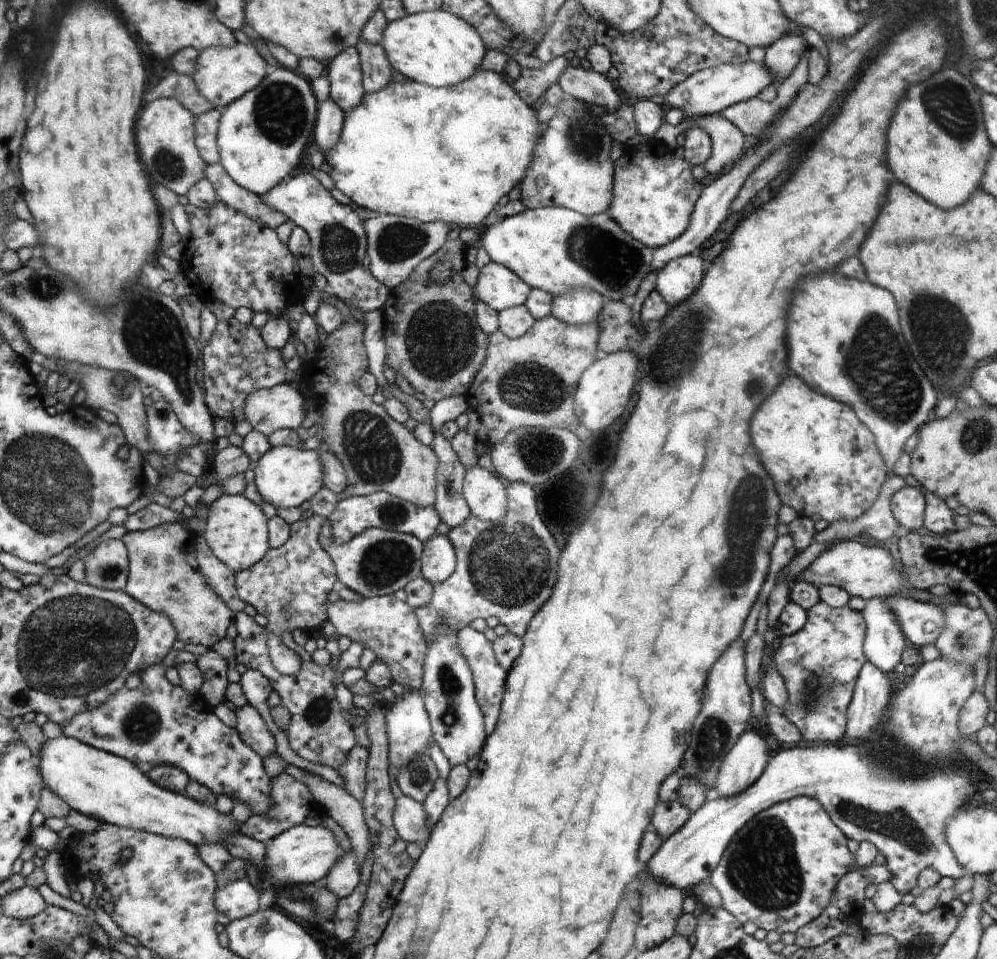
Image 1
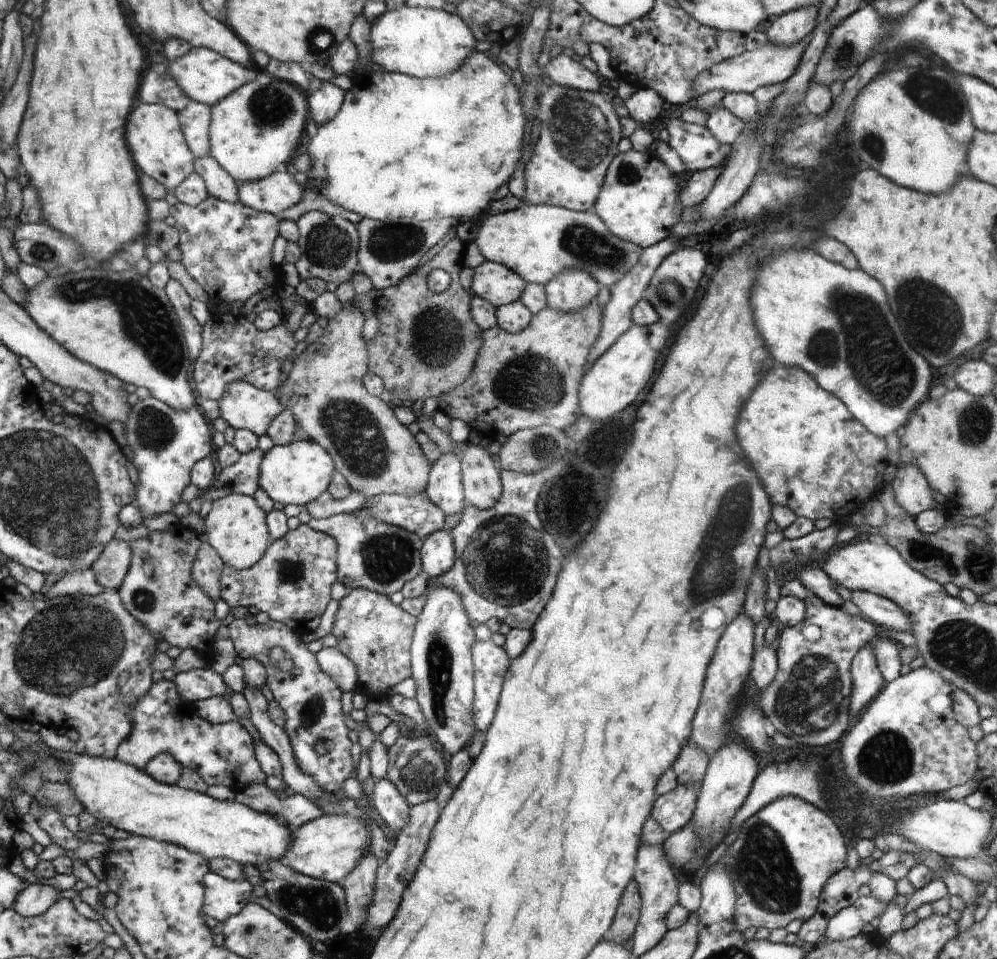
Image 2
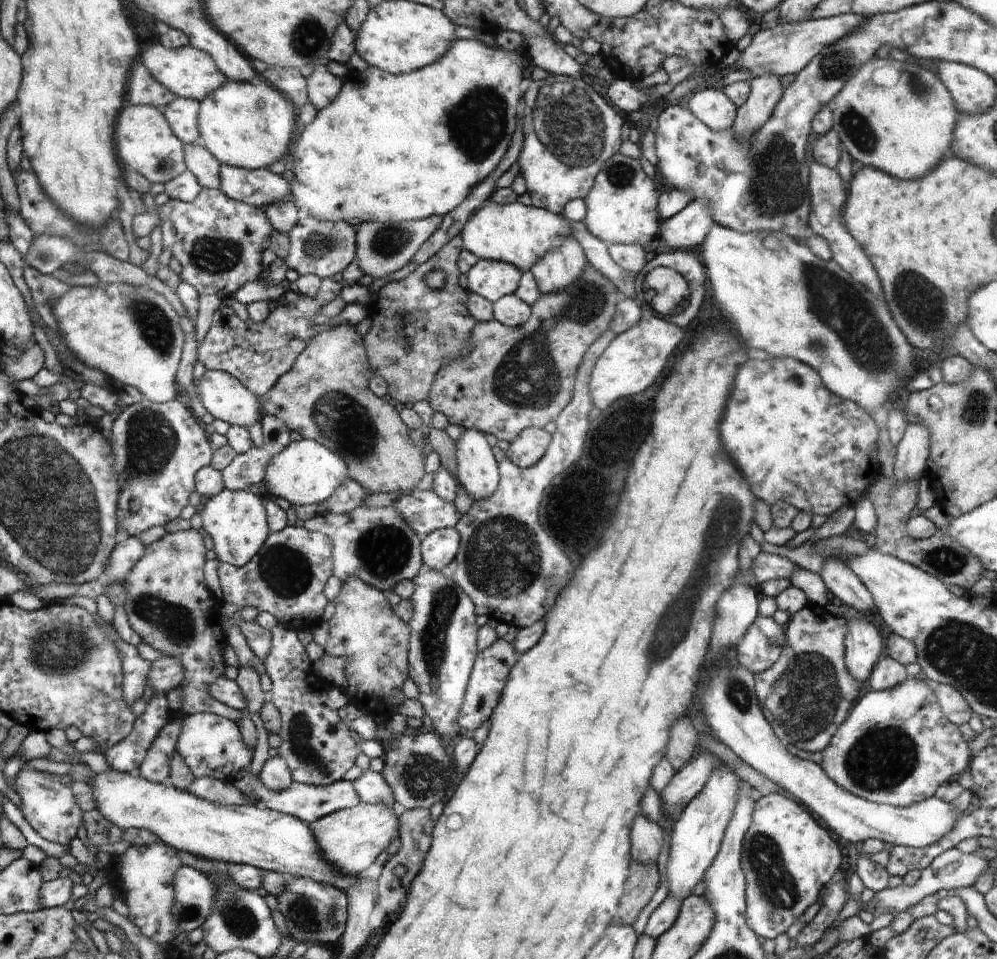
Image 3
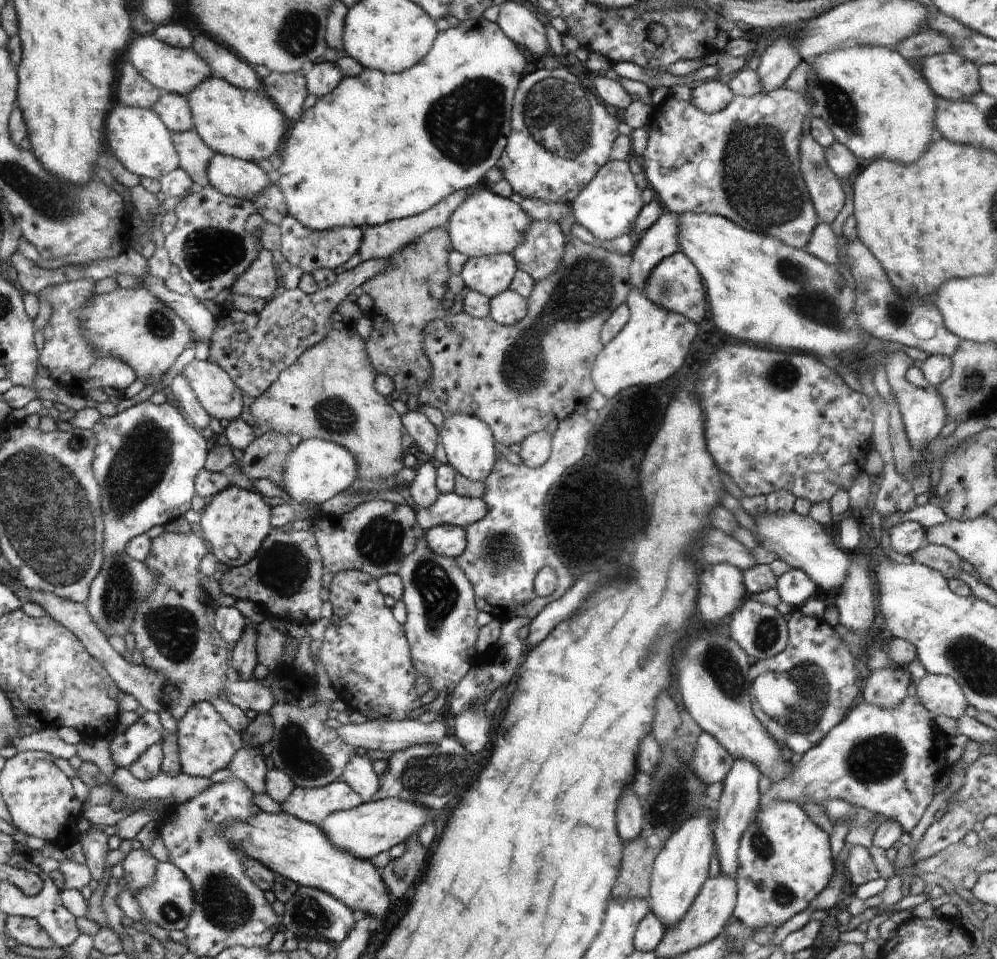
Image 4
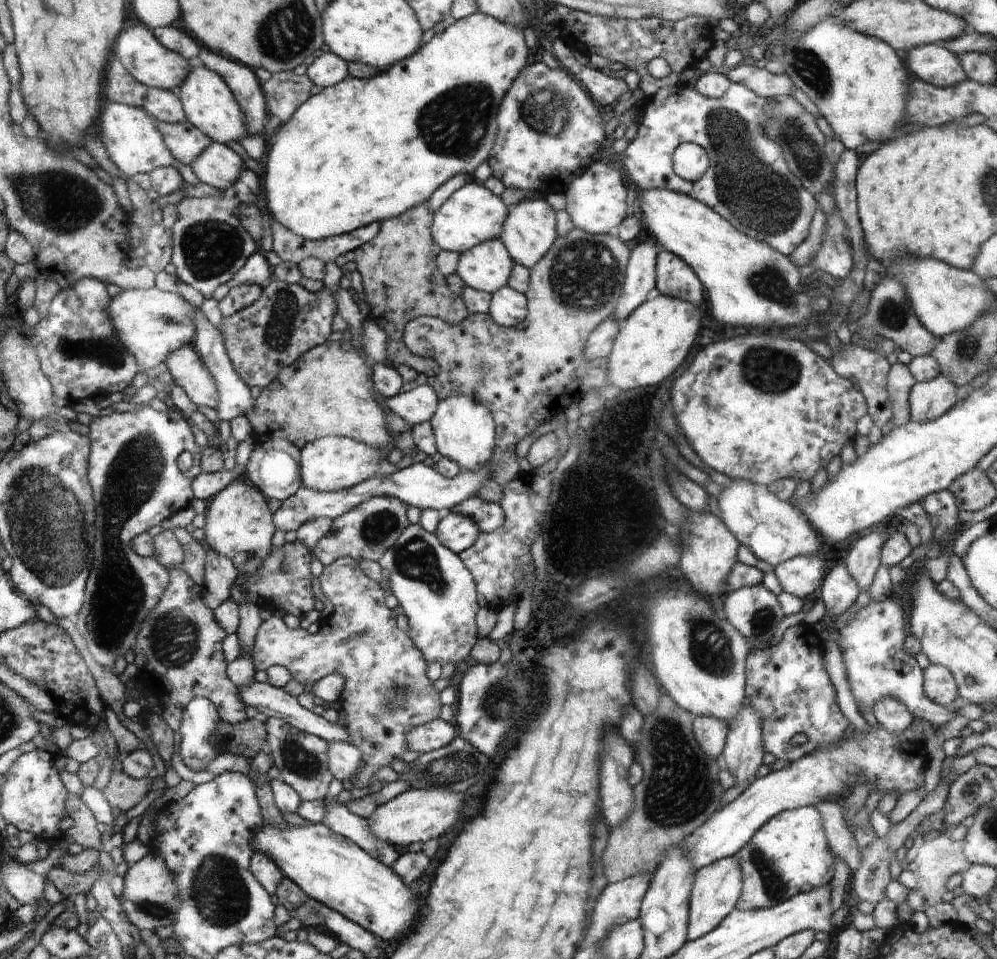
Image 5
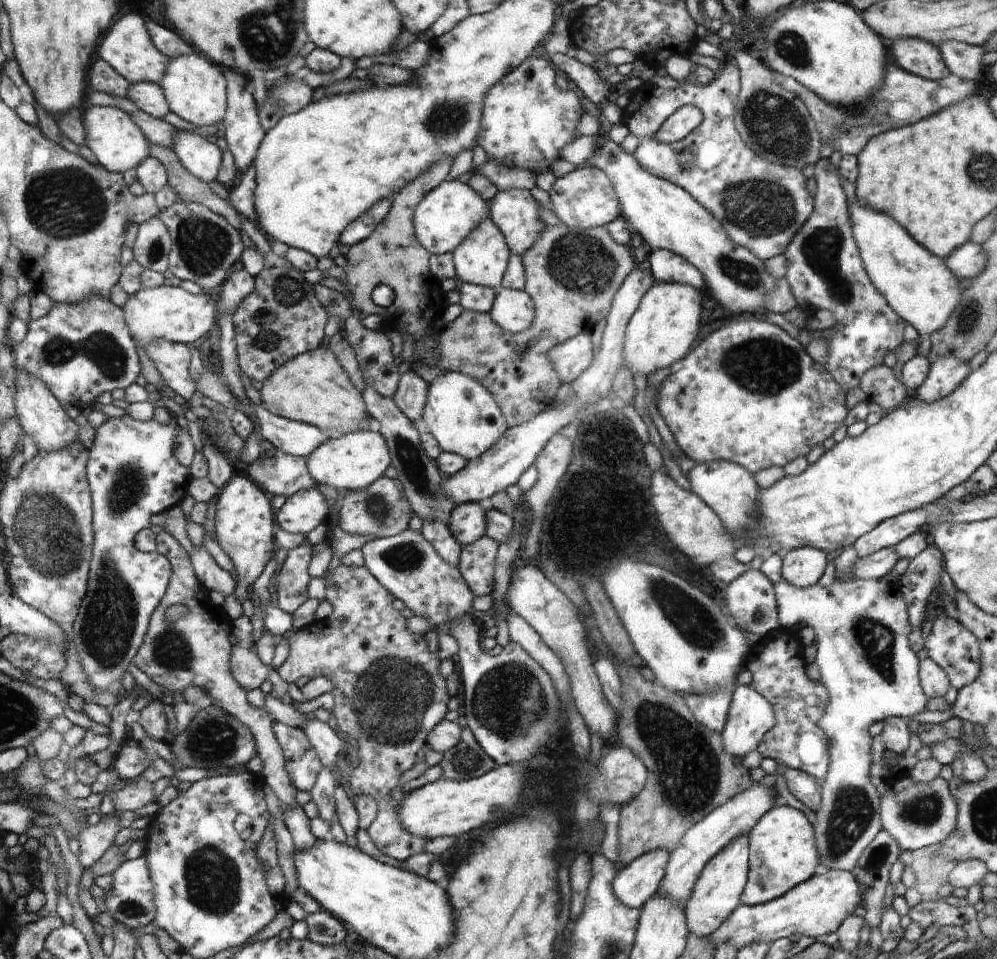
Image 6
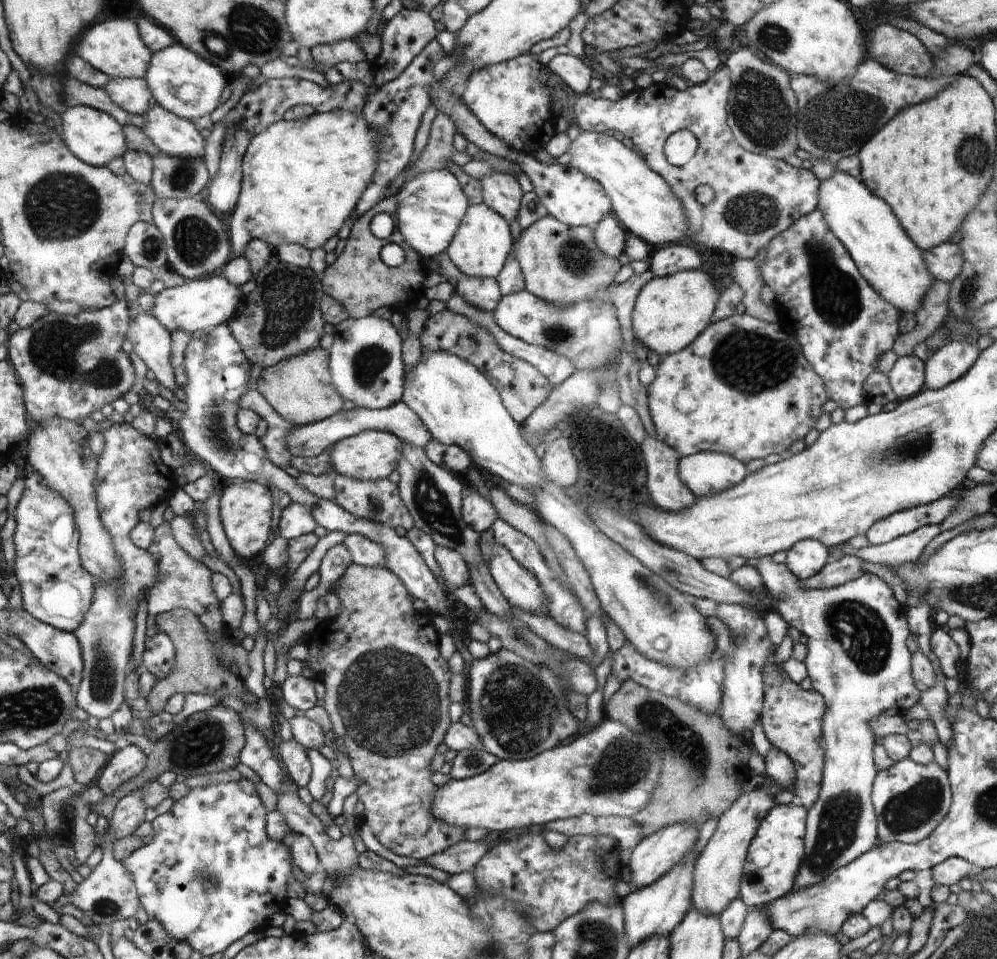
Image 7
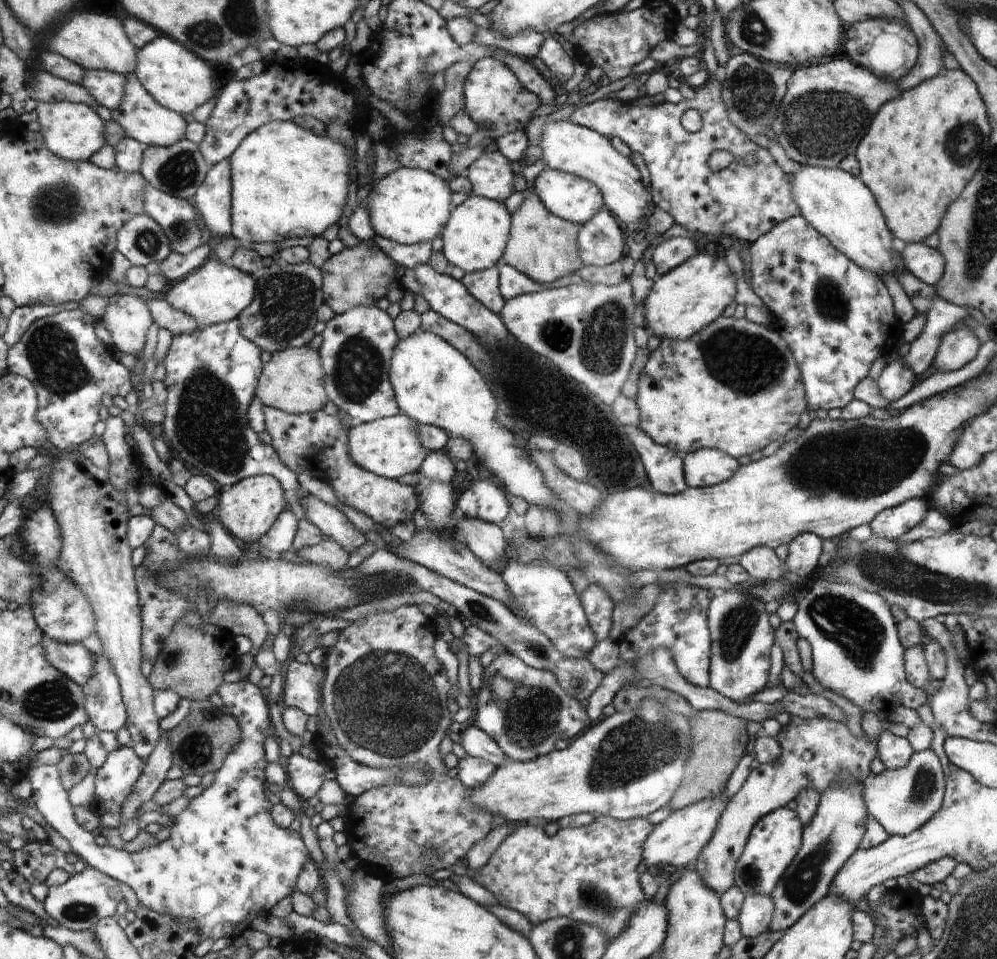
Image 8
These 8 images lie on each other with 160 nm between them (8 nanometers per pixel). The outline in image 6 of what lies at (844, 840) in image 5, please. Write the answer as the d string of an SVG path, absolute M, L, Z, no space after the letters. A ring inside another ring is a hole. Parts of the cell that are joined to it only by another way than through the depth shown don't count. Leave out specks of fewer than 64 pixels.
M788 767L782 776L790 793L810 810L816 811L820 806L822 783L814 776L792 767Z

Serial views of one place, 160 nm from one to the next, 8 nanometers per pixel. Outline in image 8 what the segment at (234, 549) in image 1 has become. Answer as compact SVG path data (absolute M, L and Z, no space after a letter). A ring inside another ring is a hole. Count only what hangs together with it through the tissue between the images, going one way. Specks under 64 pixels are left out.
M270 475L246 477L240 483L234 484L230 490L218 493L214 516L238 542L241 540L258 542L271 530L274 520L280 518L280 512L284 510L284 495L284 489L276 477Z

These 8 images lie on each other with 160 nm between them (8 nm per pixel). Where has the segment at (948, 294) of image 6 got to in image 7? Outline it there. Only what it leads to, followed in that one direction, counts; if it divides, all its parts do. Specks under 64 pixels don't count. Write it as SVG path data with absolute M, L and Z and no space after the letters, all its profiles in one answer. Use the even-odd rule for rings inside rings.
M842 171L819 187L819 206L830 228L850 252L861 275L899 311L916 314L926 292L936 280L927 268L924 250L907 235L893 209L881 197L874 196L866 185Z

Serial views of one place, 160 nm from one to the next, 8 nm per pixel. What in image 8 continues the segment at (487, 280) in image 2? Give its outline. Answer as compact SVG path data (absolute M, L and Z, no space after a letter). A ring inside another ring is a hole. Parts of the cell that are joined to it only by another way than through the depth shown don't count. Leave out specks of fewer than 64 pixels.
M471 194L454 208L446 224L442 253L450 267L458 267L465 273L488 270L502 263L511 232L512 216L504 203Z

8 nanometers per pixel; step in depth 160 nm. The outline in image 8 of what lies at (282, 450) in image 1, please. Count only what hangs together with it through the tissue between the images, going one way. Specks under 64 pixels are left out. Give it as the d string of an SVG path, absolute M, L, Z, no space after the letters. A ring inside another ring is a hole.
M402 413L376 419L372 423L355 423L347 430L349 455L360 468L387 479L396 480L404 474L417 472L429 454L417 435L417 424Z

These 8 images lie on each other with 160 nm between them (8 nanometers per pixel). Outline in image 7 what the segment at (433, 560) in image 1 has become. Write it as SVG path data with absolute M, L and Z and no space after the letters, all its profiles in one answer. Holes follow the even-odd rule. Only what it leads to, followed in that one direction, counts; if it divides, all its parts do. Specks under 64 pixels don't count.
M478 493L470 494L461 500L461 515L464 522L479 534L496 522L497 511L489 501Z

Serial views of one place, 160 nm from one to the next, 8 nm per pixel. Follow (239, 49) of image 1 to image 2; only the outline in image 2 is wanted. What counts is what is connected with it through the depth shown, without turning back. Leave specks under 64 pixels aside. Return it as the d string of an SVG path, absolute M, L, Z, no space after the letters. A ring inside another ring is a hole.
M192 47L188 54L177 58L172 63L168 62L171 75L177 80L182 90L186 92L192 101L198 101L213 107L222 99L226 99L234 91L244 86L246 76L257 69L242 66L228 57L222 56L219 52L204 48Z

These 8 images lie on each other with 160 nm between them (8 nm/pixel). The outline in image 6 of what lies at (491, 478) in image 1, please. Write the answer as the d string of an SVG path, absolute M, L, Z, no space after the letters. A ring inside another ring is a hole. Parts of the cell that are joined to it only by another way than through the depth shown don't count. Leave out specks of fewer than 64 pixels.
M441 372L428 385L426 404L422 412L422 427L430 432L442 451L460 454L466 460L478 459L492 446L496 446L508 430L506 418L498 408L494 396L478 380L464 372Z

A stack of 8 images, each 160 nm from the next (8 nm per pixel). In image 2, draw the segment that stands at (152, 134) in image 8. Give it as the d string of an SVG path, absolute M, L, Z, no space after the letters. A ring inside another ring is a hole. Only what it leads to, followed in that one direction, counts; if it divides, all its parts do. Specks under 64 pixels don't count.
M286 170L259 181L238 183L238 188L243 205L267 213L298 204L304 191Z

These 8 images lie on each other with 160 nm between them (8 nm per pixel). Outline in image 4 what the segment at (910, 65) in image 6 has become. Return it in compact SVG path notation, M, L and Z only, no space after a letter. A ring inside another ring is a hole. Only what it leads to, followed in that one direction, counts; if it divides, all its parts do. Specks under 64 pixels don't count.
M954 51L927 56L918 65L942 99L967 101L981 90L977 64Z

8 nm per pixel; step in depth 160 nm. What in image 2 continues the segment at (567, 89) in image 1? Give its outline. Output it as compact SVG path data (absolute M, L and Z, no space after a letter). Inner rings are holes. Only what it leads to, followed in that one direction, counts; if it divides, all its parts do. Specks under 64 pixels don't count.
M566 55L550 58L545 71L547 76L554 80L556 85L581 91L600 92L600 80L597 73L586 69L582 63Z

